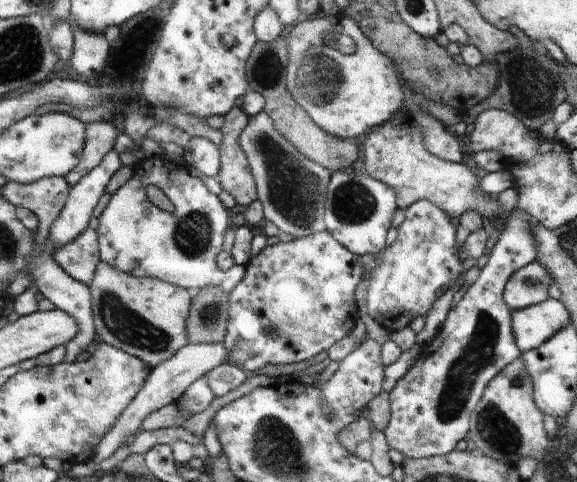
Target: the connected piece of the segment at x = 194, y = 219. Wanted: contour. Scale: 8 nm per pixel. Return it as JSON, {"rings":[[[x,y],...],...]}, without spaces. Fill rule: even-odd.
{"rings":[[[167,156],[143,157],[140,160],[144,175],[136,175],[116,195],[112,196],[107,208],[96,221],[101,245],[101,257],[110,265],[124,269],[126,273],[134,273],[136,277],[158,278],[177,286],[182,286],[193,293],[197,293],[208,285],[216,285],[220,289],[232,291],[246,275],[245,266],[232,266],[228,271],[216,267],[216,255],[222,249],[222,239],[228,231],[228,213],[222,207],[217,195],[212,195],[196,177],[189,174],[187,165],[176,163]],[[150,185],[157,185],[175,204],[175,210],[165,211],[156,207],[146,189]]]}

